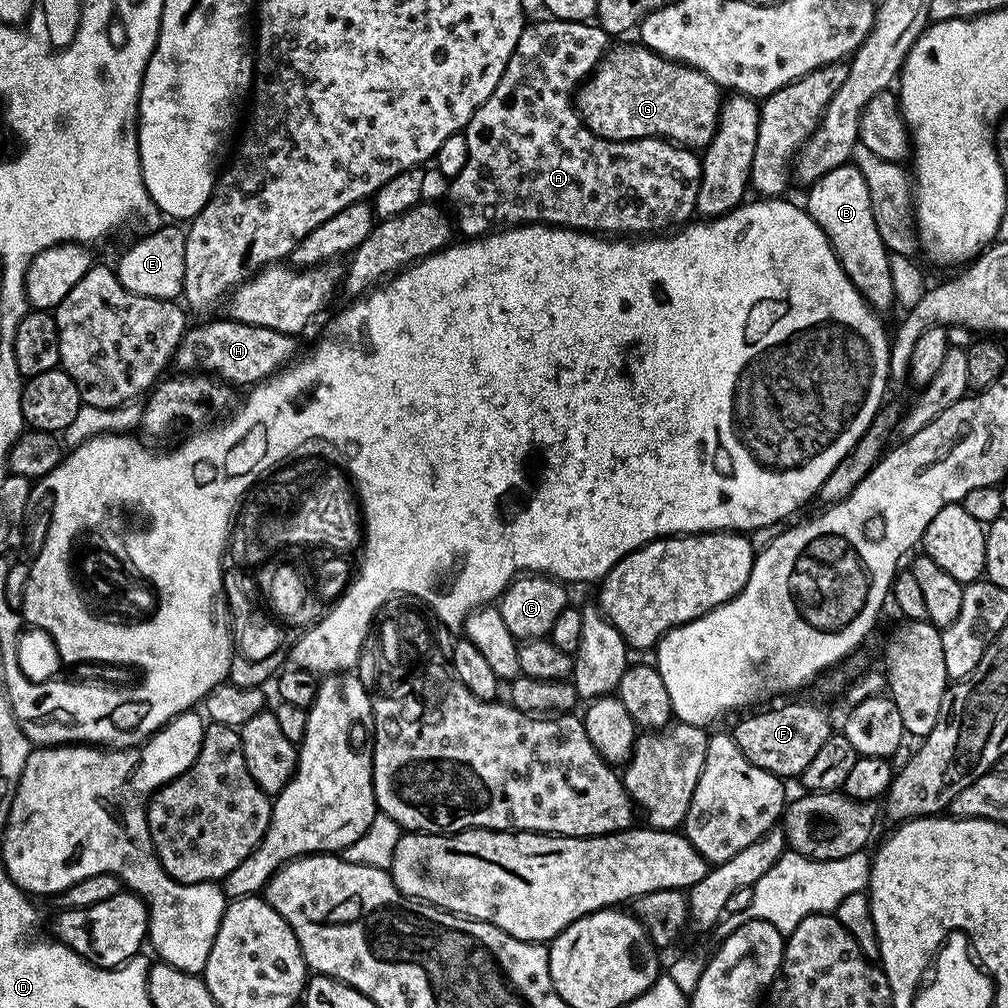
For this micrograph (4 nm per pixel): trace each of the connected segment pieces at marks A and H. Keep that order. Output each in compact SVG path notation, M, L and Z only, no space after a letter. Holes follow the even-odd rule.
M543 18L537 24L525 23L522 34L518 38L518 46L514 46L514 54L502 74L500 84L494 86L494 94L486 98L486 102L470 118L467 128L463 131L466 138L466 166L462 166L462 174L451 177L448 185L447 203L452 203L450 207L451 215L454 217L454 224L460 228L468 238L477 236L487 236L489 232L503 230L509 226L519 226L522 224L551 224L553 228L577 228L579 232L590 232L593 234L623 234L628 238L644 238L649 234L664 234L669 230L679 229L693 219L698 202L698 190L700 189L700 179L702 178L701 157L691 148L685 148L679 144L672 143L671 140L661 140L654 136L647 136L644 140L604 140L601 136L595 136L583 120L578 118L575 107L570 106L570 88L568 92L567 80L580 82L585 79L586 74L600 62L600 57L606 51L606 45L610 37L599 23L596 22L570 22L569 20L554 20ZM504 108L504 116L508 120L492 120ZM547 112L553 112L553 116L548 116L545 120L532 120L528 128L532 133L527 136L524 132L519 132L520 124L516 119L524 120L528 116L544 116Z
M223 318L210 324L196 324L185 331L178 342L174 364L184 374L215 374L221 381L251 386L280 371L285 364L297 359L295 335L270 330L266 326L240 324L237 320Z

